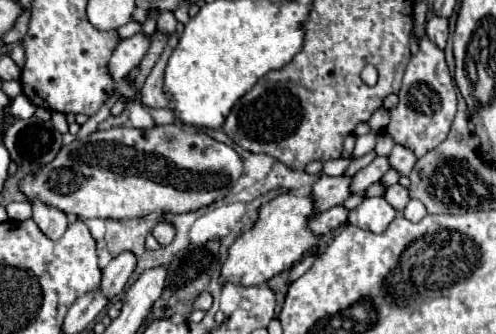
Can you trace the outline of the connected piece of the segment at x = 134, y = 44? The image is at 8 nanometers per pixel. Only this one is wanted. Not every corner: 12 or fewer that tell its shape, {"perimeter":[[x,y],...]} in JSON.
{"perimeter":[[151,37],[123,39],[111,59],[113,79],[127,77],[149,51]]}

